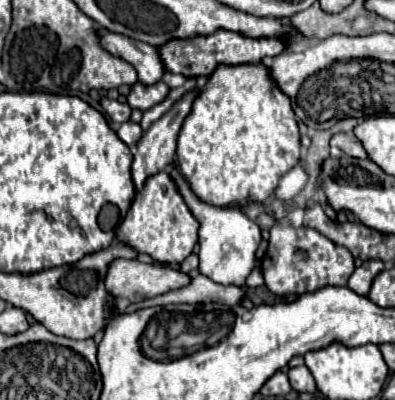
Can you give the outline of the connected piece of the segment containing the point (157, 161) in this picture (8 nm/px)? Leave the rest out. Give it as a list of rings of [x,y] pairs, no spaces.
[[[197,91],[187,93],[181,101],[177,101],[171,111],[165,113],[159,121],[155,121],[137,143],[137,151],[131,165],[131,176],[137,192],[141,191],[147,177],[167,169],[175,159],[177,135],[183,125],[183,119],[191,111],[195,95]]]

